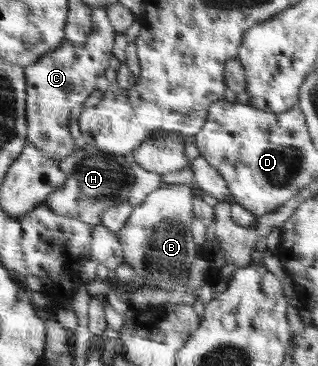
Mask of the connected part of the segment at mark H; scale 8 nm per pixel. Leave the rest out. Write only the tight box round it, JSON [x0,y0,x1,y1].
[43,146,134,227]

